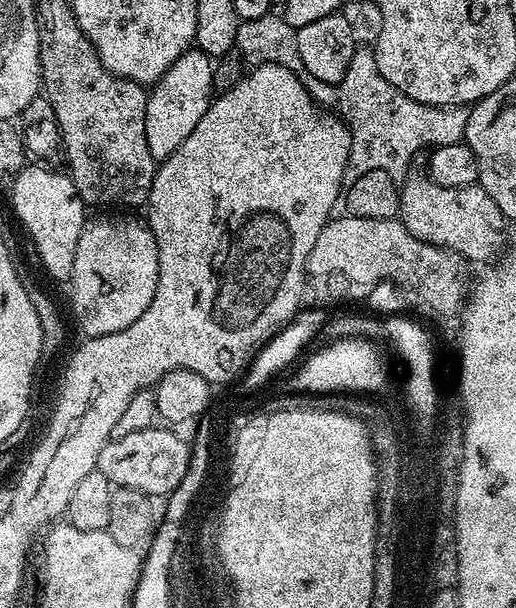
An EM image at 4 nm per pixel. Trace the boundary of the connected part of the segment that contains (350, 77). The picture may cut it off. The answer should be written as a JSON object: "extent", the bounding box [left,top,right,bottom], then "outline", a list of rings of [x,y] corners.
{"extent":[336,45,467,183],"outline":[[[359,45],[355,49],[352,64],[348,64],[348,72],[342,77],[341,82],[337,83],[336,90],[339,90],[339,108],[337,107],[337,109],[350,128],[350,139],[352,140],[352,148],[346,165],[345,181],[347,183],[355,182],[357,178],[364,176],[364,172],[372,172],[373,170],[383,170],[395,176],[406,176],[412,170],[410,161],[425,146],[437,148],[448,144],[456,144],[465,139],[467,107],[429,106],[404,96],[404,92],[400,92],[395,86],[388,84],[388,80],[384,80],[384,76],[380,76],[380,72],[376,68],[374,51],[369,45]]]}

